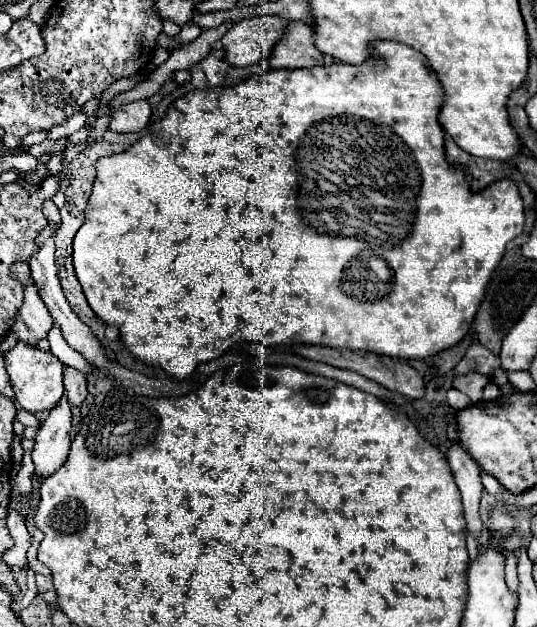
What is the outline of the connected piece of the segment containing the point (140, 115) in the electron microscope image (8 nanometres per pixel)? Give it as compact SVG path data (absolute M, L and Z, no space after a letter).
M146 99L140 101L130 101L120 105L118 109L112 111L112 119L108 129L116 131L116 133L134 133L146 127L148 119L150 119L150 105Z

